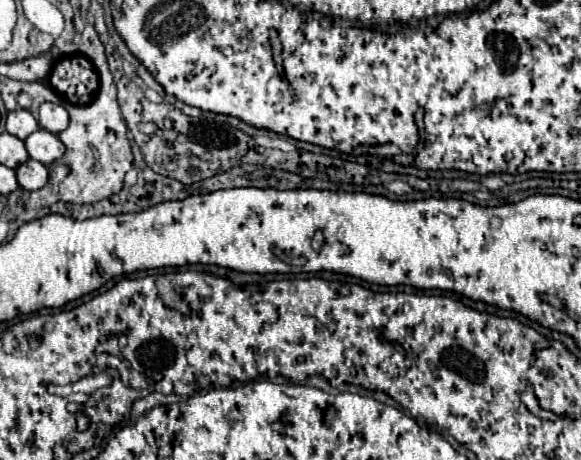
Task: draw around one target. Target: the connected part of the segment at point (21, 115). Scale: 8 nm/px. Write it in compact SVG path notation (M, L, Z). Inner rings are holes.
M16 109L12 113L8 113L8 119L6 119L6 131L12 133L14 137L18 139L26 139L30 133L34 133L38 129L38 121L32 117L30 111L26 109Z

